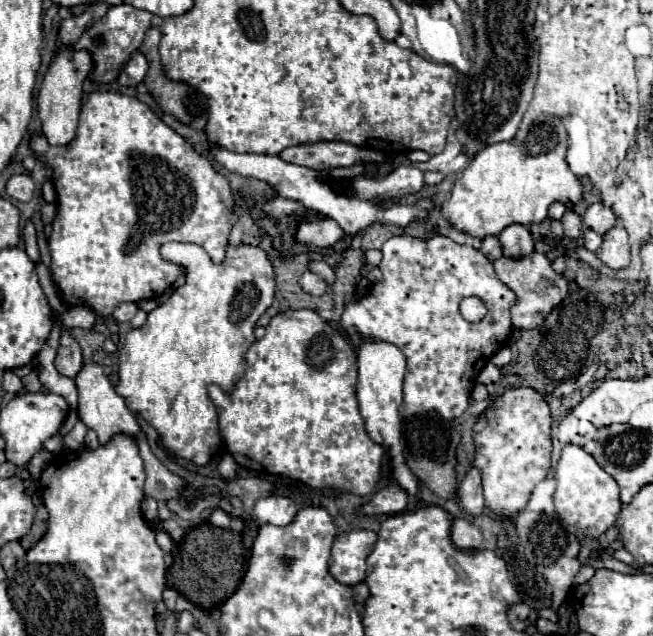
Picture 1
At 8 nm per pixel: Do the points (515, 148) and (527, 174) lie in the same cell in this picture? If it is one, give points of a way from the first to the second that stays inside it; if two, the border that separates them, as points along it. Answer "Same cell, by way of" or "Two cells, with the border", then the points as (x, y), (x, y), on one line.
Same cell, by way of (518, 164)

